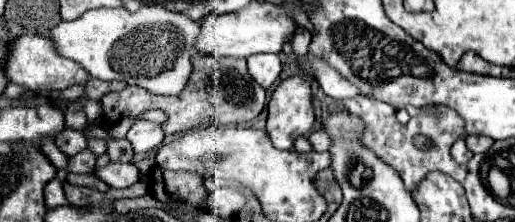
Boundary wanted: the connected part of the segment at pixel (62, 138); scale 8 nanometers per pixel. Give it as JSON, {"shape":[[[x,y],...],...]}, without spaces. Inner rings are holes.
{"shape":[[[65,128],[63,132],[57,134],[55,144],[59,146],[59,150],[67,156],[75,156],[79,152],[83,152],[87,148],[87,138],[81,130],[73,130],[73,128]]]}

